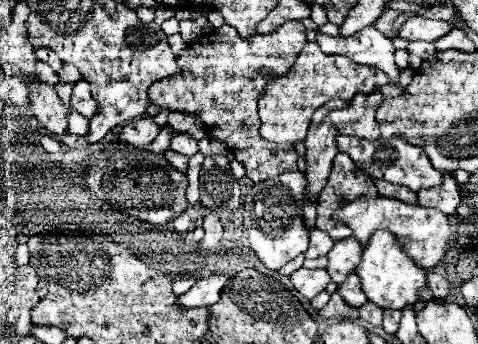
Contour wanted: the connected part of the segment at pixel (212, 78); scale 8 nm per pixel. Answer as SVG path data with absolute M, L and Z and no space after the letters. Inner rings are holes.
M289 21L275 33L257 33L247 39L243 39L231 25L223 25L221 29L215 29L215 33L203 35L201 39L189 43L181 51L181 55L177 57L177 63L183 69L181 75L157 81L151 87L151 99L157 107L197 115L207 129L217 129L219 133L209 135L227 143L227 147L233 151L235 159L245 167L245 173L253 183L273 179L281 173L297 169L297 153L292 144L269 143L263 137L259 137L257 99L261 97L263 87L273 79L271 67L289 67L289 63L285 63L285 57L289 59L289 53L293 53L291 45L297 45L295 53L301 53L305 43L305 27L301 21ZM271 53L275 57L271 57ZM271 61L277 63L271 65Z

